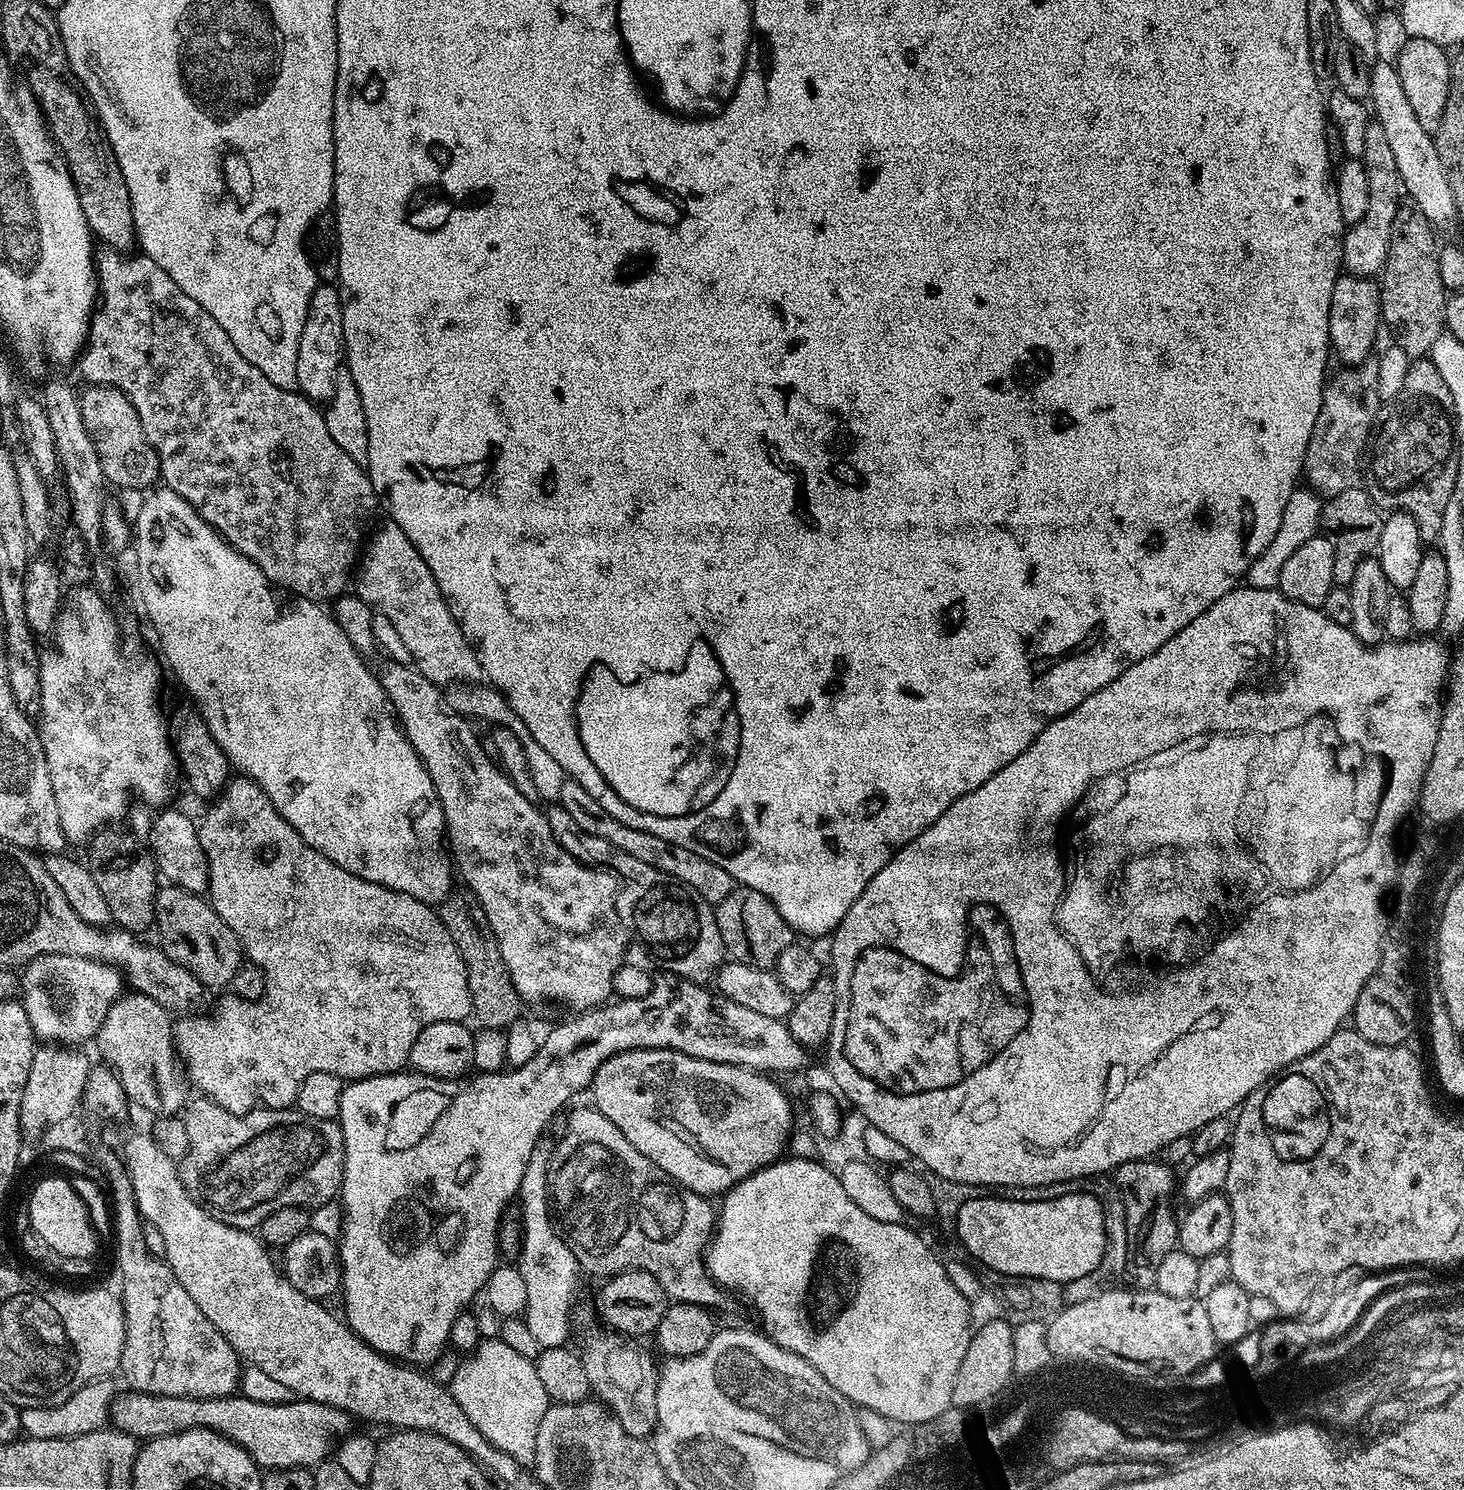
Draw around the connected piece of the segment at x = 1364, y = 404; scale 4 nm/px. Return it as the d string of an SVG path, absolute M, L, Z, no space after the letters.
M1369 358L1361 364L1345 367L1324 386L1322 406L1314 422L1312 437L1306 450L1303 475L1317 493L1331 498L1342 490L1357 485L1360 476L1360 455L1365 455L1367 444L1374 432L1376 416L1382 401L1378 394L1378 366Z

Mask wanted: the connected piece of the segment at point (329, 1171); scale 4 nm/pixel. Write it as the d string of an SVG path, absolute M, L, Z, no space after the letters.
M197 1095L195 1099L189 1099L182 1112L186 1134L190 1137L190 1146L186 1150L186 1154L179 1157L178 1171L182 1186L187 1190L189 1198L198 1206L202 1206L202 1210L206 1210L214 1218L218 1218L235 1228L256 1230L259 1229L260 1224L268 1215L282 1207L304 1207L311 1210L317 1208L320 1204L326 1204L337 1199L340 1184L344 1181L344 1139L342 1138L342 1130L336 1120L310 1118L299 1110L293 1110L292 1108L256 1108L253 1112L236 1116L230 1110L215 1104L207 1096Z

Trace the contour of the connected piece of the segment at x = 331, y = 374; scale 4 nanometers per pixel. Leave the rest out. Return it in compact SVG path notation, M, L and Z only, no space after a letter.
M318 286L310 298L310 306L300 339L300 353L298 354L299 391L313 402L327 402L336 389L336 374L341 371L344 359L340 289L336 286Z

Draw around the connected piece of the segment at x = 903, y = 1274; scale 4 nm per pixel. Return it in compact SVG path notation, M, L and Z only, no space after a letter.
M778 1159L728 1189L723 1193L720 1202L716 1226L703 1255L704 1267L721 1288L732 1294L737 1292L752 1303L753 1310L760 1315L759 1327L763 1335L775 1340L776 1344L787 1352L806 1358L806 1362L810 1362L810 1366L814 1366L814 1370L818 1370L818 1374L822 1374L822 1378L830 1382L830 1386L834 1386L838 1394L851 1400L853 1405L861 1409L869 1408L888 1420L897 1420L902 1424L900 1426L928 1424L953 1405L954 1377L958 1375L958 1366L962 1366L966 1346L973 1334L973 1329L968 1328L968 1300L960 1293L959 1286L948 1277L943 1262L928 1249L927 1242L918 1233L911 1232L903 1223L891 1224L870 1218L870 1215L856 1206L842 1190L839 1175L820 1164L817 1159Z

